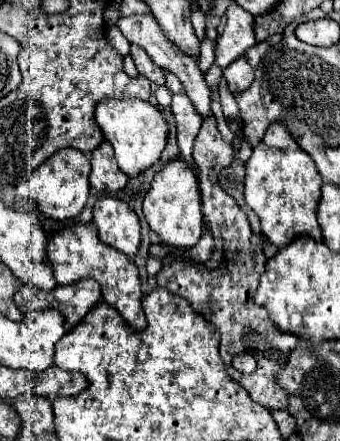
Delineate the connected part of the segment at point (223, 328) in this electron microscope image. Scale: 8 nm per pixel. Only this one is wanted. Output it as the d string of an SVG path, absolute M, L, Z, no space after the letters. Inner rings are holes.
M207 118L203 122L195 144L193 144L193 158L199 166L199 186L203 196L203 220L205 226L211 230L215 238L215 252L205 264L189 264L185 260L175 260L171 264L171 270L165 268L161 274L157 274L159 286L165 280L165 288L173 294L179 294L181 298L187 298L191 302L191 308L197 314L203 314L211 324L215 324L221 332L221 360L225 364L225 370L229 378L239 382L255 402L267 408L285 408L287 398L283 390L275 384L275 378L279 370L287 362L287 354L297 346L299 338L281 334L275 330L271 320L267 318L267 312L253 302L253 294L259 286L261 272L265 270L265 256L263 252L255 250L249 242L251 228L247 214L237 206L237 202L223 192L223 188L217 182L217 172L221 172L227 164L233 160L233 148L231 144L223 142L215 118ZM235 336L243 336L243 340L233 340ZM249 352L257 360L257 372L243 376L237 370L231 370L231 358L233 354Z

